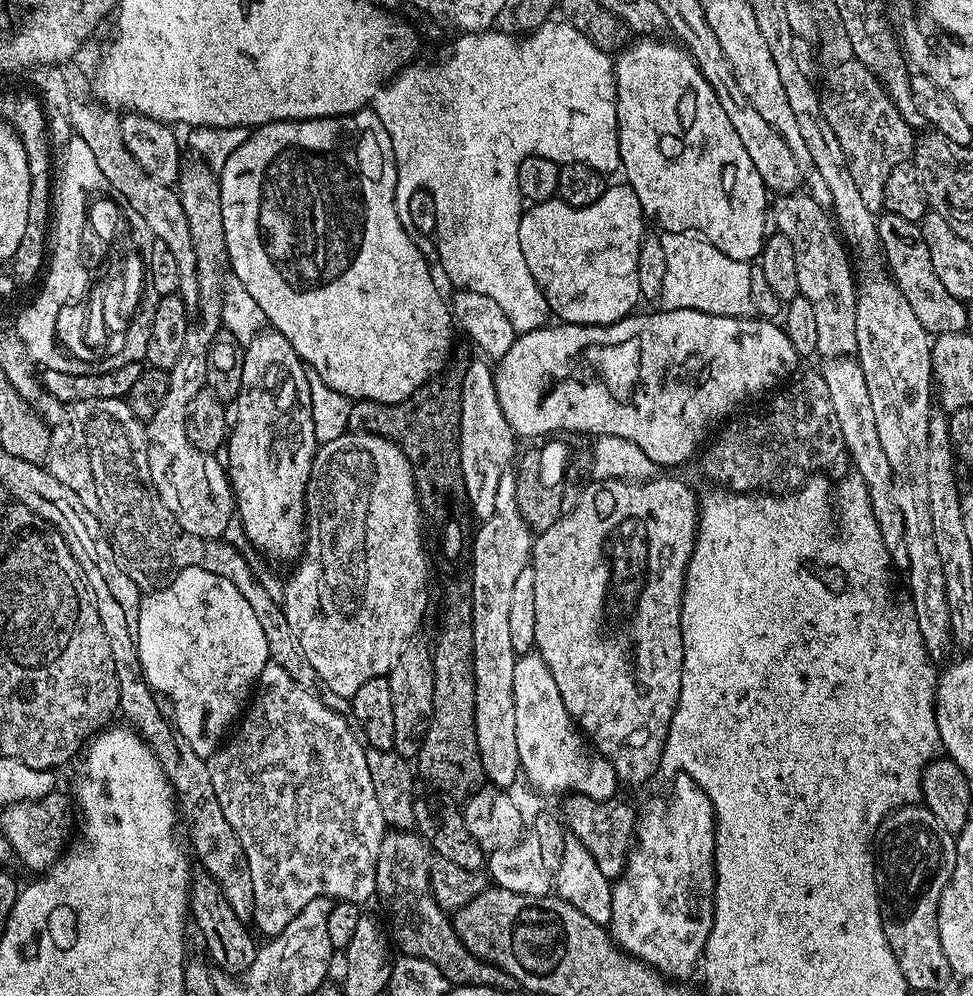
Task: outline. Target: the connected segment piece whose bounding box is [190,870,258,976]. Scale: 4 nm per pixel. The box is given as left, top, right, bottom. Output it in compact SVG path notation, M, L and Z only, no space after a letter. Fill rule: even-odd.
M204 870L193 875L190 885L190 916L196 920L196 928L208 947L207 959L219 971L228 973L229 976L238 976L249 971L258 960L257 937L251 931L247 932L245 921L241 920L234 906L226 900L218 882ZM256 939L256 940L255 940ZM212 960L213 961L212 961ZM216 964L217 965L216 965Z

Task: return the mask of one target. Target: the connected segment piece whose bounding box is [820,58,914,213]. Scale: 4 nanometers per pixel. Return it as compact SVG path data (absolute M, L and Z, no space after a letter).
M853 58L842 61L832 70L824 88L822 84L820 105L830 130L834 130L846 154L850 166L850 178L854 178L854 186L858 186L858 195L862 197L862 203L865 204L866 210L879 213L884 207L886 178L890 178L890 170L894 170L894 166L905 163L914 151L914 129L902 118L902 114L898 114L898 106L894 106L894 102L888 97L888 92L880 85L880 79L870 70L866 70L862 62Z

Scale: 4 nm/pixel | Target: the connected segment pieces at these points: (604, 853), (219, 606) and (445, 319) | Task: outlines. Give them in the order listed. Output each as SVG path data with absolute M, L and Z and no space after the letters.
M568 794L563 800L562 819L571 839L582 842L582 846L586 846L586 850L590 850L590 854L598 862L598 870L602 870L604 877L614 882L628 864L628 853L631 852L636 838L638 812L630 805L623 804L620 798L595 800L589 796Z
M192 567L187 574L177 572L168 585L149 591L141 599L136 641L138 658L148 685L161 696L168 697L178 730L182 730L182 738L190 742L194 754L210 758L221 747L224 731L228 727L231 729L245 711L262 670L270 663L262 625L250 603L232 580L211 572L209 568Z
M371 110L361 111L350 116L324 116L321 120L275 120L273 124L262 124L246 138L246 142L226 159L220 177L220 205L222 206L222 226L224 241L228 250L228 260L232 264L231 275L242 286L246 286L250 298L262 306L264 319L275 331L281 332L294 346L301 360L315 375L326 382L338 394L347 396L349 400L373 400L383 404L397 404L414 390L418 390L432 379L443 373L444 363L452 352L452 328L454 332L454 316L450 311L447 299L440 297L436 289L436 280L428 269L428 260L416 249L414 241L408 237L409 229L405 221L396 213L396 165L392 162L384 164L384 156L394 152L392 139L382 126L382 122Z

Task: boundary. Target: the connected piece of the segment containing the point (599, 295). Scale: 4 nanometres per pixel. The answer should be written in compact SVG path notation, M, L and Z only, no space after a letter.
M619 182L613 186L605 187L602 198L585 208L575 208L559 198L544 200L541 204L532 204L520 217L518 226L518 242L522 242L522 258L526 258L526 266L530 266L530 274L534 274L534 282L542 290L553 317L559 318L565 324L613 324L624 316L633 315L636 303L641 303L642 297L638 290L638 250L642 246L646 235L646 217L642 210L642 202L638 202L638 194L629 188L627 183Z

